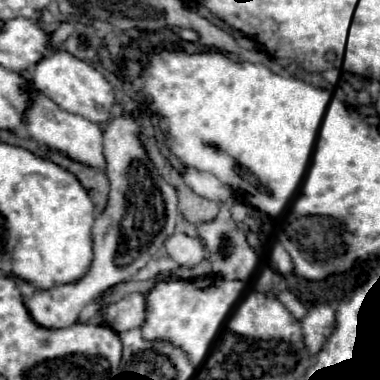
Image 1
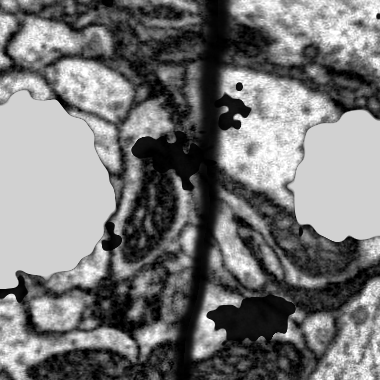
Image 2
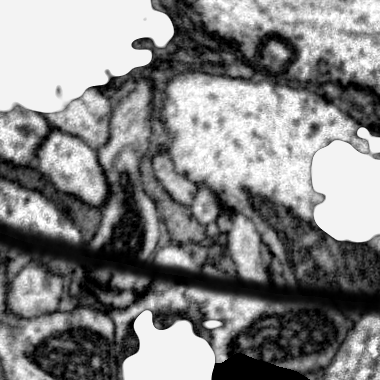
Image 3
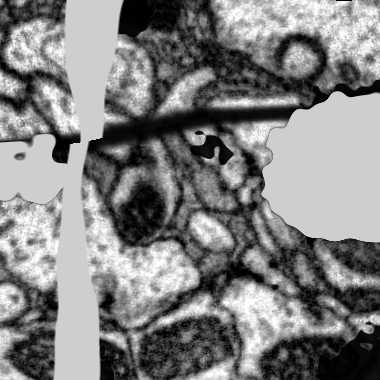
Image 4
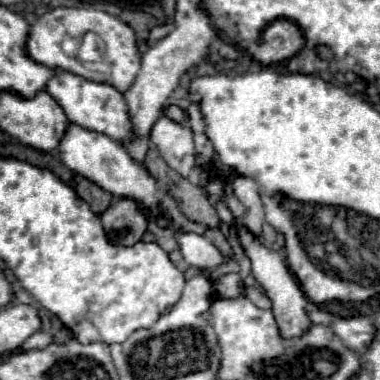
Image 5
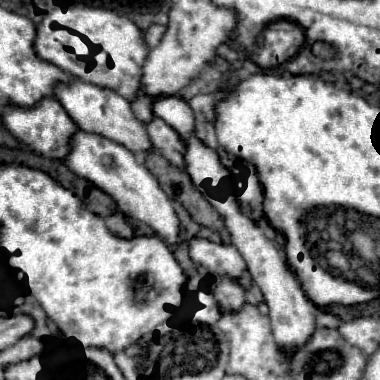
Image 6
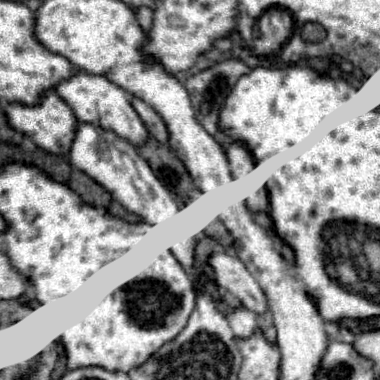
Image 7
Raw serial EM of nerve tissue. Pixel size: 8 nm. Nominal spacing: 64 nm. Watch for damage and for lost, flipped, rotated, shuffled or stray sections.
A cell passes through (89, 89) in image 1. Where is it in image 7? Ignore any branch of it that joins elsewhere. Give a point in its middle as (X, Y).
(94, 100)

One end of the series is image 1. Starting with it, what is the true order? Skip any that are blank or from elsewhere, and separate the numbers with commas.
1, 2, 3, 4, 5, 6, 7

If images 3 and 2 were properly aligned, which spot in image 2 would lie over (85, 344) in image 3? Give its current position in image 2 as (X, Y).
(104, 365)

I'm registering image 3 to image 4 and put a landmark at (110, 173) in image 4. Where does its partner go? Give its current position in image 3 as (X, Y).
(95, 224)

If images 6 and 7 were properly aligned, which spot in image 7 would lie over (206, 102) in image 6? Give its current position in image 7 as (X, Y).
(199, 90)

